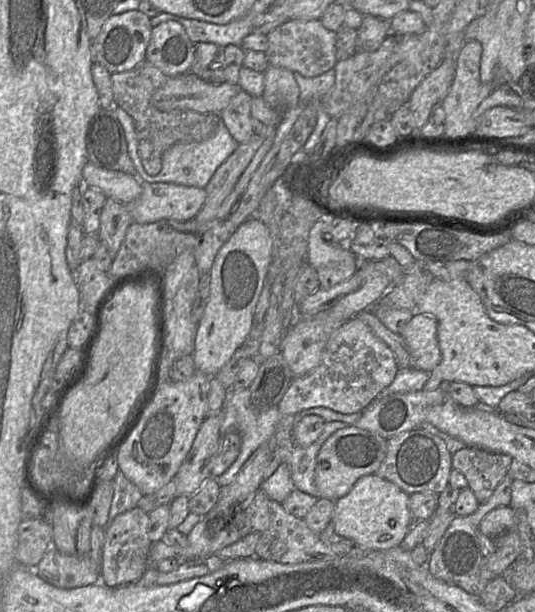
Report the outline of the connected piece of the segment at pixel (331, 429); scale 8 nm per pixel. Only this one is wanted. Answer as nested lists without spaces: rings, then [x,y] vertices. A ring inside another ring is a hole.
[[[342,421],[326,422],[320,436],[308,447],[302,448],[296,443],[290,449],[278,449],[282,463],[289,465],[295,489],[320,498],[315,485],[316,458],[323,443],[337,430],[346,428]]]

